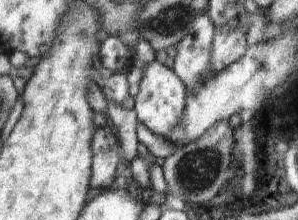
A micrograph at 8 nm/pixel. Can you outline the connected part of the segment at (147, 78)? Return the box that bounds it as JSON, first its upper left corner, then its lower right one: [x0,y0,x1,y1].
[134,60,187,137]

